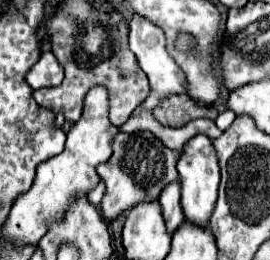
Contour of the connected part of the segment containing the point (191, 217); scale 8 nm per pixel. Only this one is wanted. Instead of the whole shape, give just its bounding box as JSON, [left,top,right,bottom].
[177,134,219,226]

